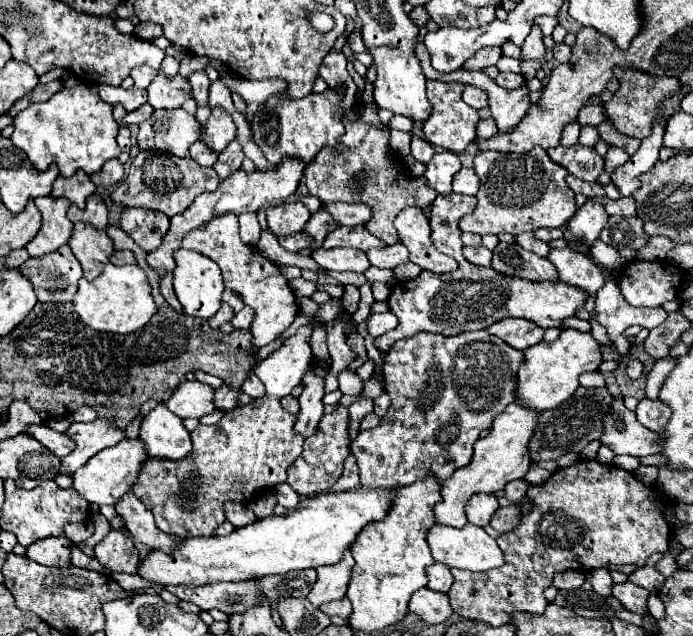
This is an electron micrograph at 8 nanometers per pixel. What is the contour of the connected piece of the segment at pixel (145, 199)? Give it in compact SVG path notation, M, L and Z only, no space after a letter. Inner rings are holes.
M140 151L132 161L126 179L114 189L112 199L122 207L148 207L172 217L182 213L200 193L214 191L218 183L220 177L216 177L212 167L202 167L190 157L176 157L172 153L160 151Z

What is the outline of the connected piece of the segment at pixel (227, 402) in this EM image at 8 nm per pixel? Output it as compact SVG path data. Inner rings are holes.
M222 385L214 393L214 403L220 411L230 411L236 407L238 395L240 395L240 389L228 389L228 385Z

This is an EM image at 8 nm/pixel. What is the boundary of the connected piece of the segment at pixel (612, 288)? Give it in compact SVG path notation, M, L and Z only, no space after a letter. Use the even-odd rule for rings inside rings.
M602 269L602 271L604 271L605 284L604 287L597 291L596 319L598 319L604 327L606 327L606 331L608 331L608 335L610 335L610 339L618 345L620 355L622 355L622 357L626 357L626 361L628 361L628 375L630 375L632 379L638 379L638 377L642 375L642 363L640 363L640 361L636 361L636 359L632 359L632 357L628 355L628 341L626 341L626 337L624 337L624 329L628 329L628 327L633 325L638 325L651 330L662 324L667 319L668 314L664 309L662 309L662 307L636 308L632 307L632 305L628 305L628 303L624 301L624 297L622 297L620 287L616 285L616 283L612 283L610 273L608 273L606 269Z

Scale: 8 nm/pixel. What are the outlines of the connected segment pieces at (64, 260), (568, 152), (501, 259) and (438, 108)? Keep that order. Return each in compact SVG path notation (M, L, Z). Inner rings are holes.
M68 245L42 255L30 257L22 267L24 273L36 291L40 303L66 303L74 301L78 291L78 279L82 277L82 267L78 259L72 255Z
M580 143L572 147L552 147L548 149L548 157L556 161L556 165L564 167L572 177L596 183L604 173L604 159L590 147L582 147Z
M500 243L494 249L492 267L508 277L524 277L530 281L558 281L556 267L544 259L538 257L526 249L522 249L518 243Z
M428 81L428 99L432 103L432 113L430 113L430 119L424 121L424 137L432 145L444 147L452 153L464 151L466 145L476 139L476 123L480 119L476 109L472 109L462 101L462 91L464 91L464 85L460 83Z

